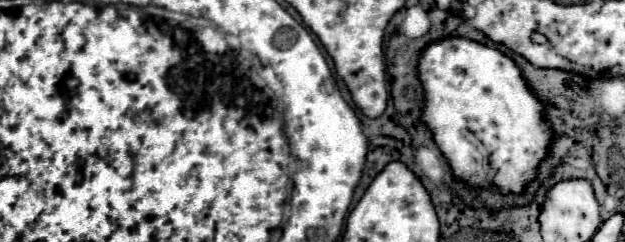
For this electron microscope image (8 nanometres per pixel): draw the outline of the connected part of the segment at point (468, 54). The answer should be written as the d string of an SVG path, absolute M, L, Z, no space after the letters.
M453 36L433 42L421 52L419 78L425 90L423 122L433 132L433 138L449 160L455 178L479 188L495 184L501 192L523 192L525 184L537 176L539 162L547 156L553 130L543 118L543 104L529 90L527 80L515 62L497 48Z

